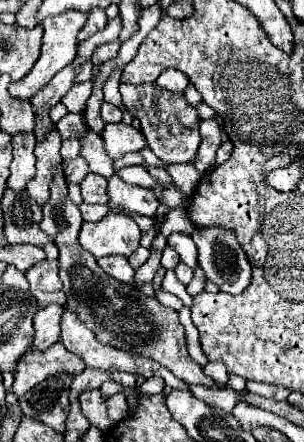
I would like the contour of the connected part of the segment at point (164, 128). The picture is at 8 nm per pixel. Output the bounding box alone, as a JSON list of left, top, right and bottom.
[121,83,201,163]

